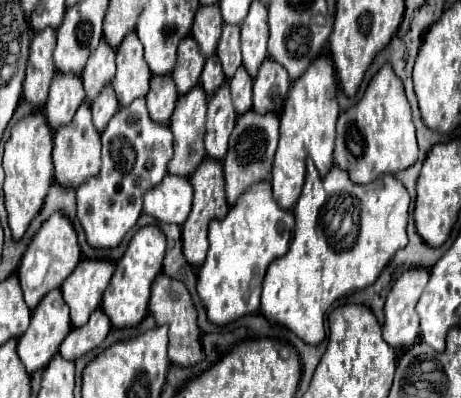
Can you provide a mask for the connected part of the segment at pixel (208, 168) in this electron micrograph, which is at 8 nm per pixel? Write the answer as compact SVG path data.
M204 159L202 165L190 175L190 183L194 187L194 205L192 211L182 225L182 243L184 243L184 257L190 265L200 267L206 259L208 253L208 223L212 219L224 219L228 213L228 203L226 203L226 193L224 193L224 173L222 173L222 163L214 159Z

